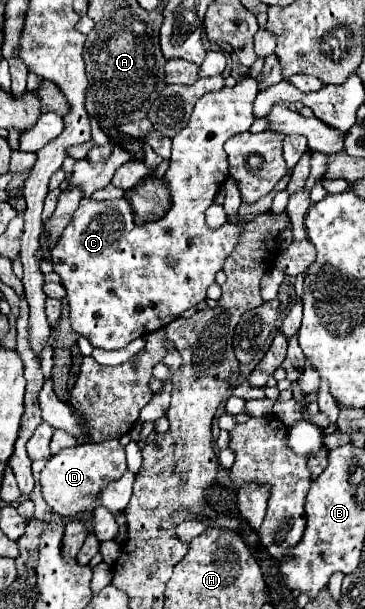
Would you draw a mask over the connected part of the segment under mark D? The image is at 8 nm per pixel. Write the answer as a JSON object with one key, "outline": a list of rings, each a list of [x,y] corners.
{"outline":[[[118,438],[104,442],[84,442],[74,448],[64,448],[54,454],[40,472],[42,494],[48,506],[64,518],[90,514],[96,508],[96,494],[112,480],[118,480],[126,472],[126,452]]]}

